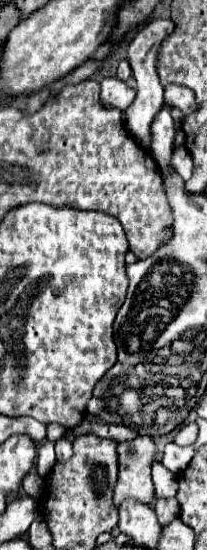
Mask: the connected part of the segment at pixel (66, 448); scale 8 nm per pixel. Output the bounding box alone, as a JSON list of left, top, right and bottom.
[55,438,73,462]

